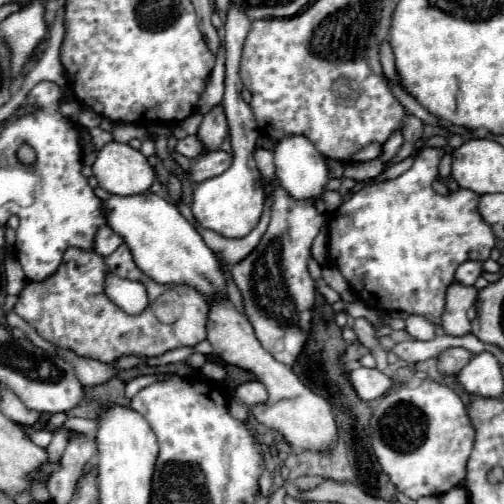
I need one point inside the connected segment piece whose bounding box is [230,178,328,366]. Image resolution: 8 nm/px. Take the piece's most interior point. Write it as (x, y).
(278, 292)

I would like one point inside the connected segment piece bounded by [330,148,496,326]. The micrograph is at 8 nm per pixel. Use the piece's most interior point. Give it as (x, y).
(399, 244)

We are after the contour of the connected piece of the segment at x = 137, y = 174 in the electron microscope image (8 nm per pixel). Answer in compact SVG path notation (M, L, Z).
M108 142L96 156L92 172L110 194L134 196L146 192L154 182L154 170L140 150L122 142Z

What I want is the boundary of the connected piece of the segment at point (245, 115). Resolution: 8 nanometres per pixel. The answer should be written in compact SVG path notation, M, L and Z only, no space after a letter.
M230 6L224 28L226 28L226 92L224 92L222 106L226 110L226 118L228 118L228 126L230 126L234 160L232 160L230 168L224 170L220 176L214 176L214 178L208 178L208 180L196 184L190 208L192 208L196 222L202 228L214 230L224 238L238 240L242 236L248 236L254 230L254 226L258 224L262 208L264 208L264 190L262 190L260 172L258 172L256 162L252 158L252 152L256 148L258 128L256 128L256 120L254 120L250 106L240 96L242 80L238 76L242 44L244 44L248 30L250 30L250 20L238 8Z

